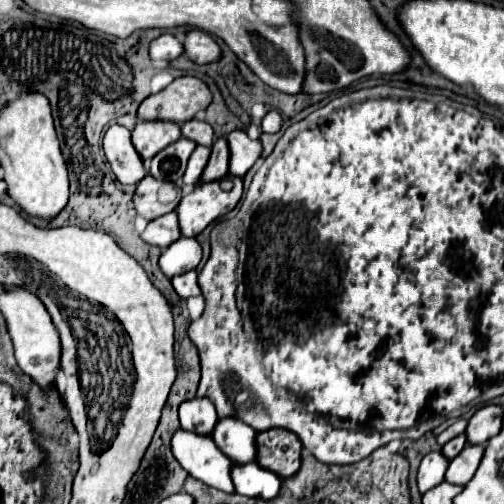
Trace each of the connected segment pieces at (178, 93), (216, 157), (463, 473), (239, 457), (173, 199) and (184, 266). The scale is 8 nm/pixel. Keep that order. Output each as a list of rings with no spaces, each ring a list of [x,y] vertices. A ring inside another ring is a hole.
[[[195,76],[175,78],[167,88],[159,94],[145,98],[137,110],[139,120],[167,120],[175,124],[183,124],[191,120],[199,110],[199,86],[203,84],[203,110],[211,104],[211,92],[207,84]]]
[[[219,138],[215,144],[213,144],[213,150],[211,150],[211,158],[205,166],[205,172],[201,174],[201,180],[197,184],[207,184],[207,182],[213,182],[213,180],[221,180],[225,174],[227,174],[227,168],[229,168],[229,150],[227,150],[227,140],[225,138]]]
[[[467,444],[461,450],[461,454],[457,454],[453,460],[449,460],[449,466],[447,466],[447,472],[445,472],[445,482],[465,486],[473,478],[475,470],[481,462],[483,450],[485,450],[485,446]]]
[[[221,418],[217,422],[217,428],[213,430],[211,438],[215,440],[217,448],[221,448],[221,452],[225,452],[225,456],[229,456],[231,464],[235,464],[235,466],[255,462],[255,458],[257,458],[257,442],[255,442],[257,432],[241,420]]]
[[[145,176],[137,184],[137,190],[133,196],[135,212],[145,220],[155,220],[171,212],[179,204],[179,200],[181,200],[181,188],[177,188],[175,184],[167,184],[163,180],[155,180],[153,176]],[[165,188],[173,188],[173,192],[169,190],[167,194]]]
[[[179,238],[169,248],[163,250],[159,258],[159,268],[165,272],[165,276],[173,278],[177,274],[185,274],[197,268],[201,262],[201,246],[195,238]]]

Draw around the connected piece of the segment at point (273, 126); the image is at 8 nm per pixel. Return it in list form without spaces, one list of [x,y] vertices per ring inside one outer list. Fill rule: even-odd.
[[[269,110],[261,122],[263,132],[277,132],[281,128],[281,114],[277,110]]]

